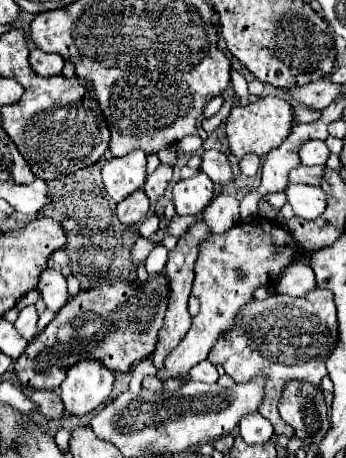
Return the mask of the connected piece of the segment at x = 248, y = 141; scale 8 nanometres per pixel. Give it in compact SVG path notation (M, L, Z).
M267 96L246 106L234 106L226 121L226 134L232 153L236 153L238 157L246 153L256 153L262 157L272 149L278 149L292 133L292 127L294 127L292 105L278 97Z

